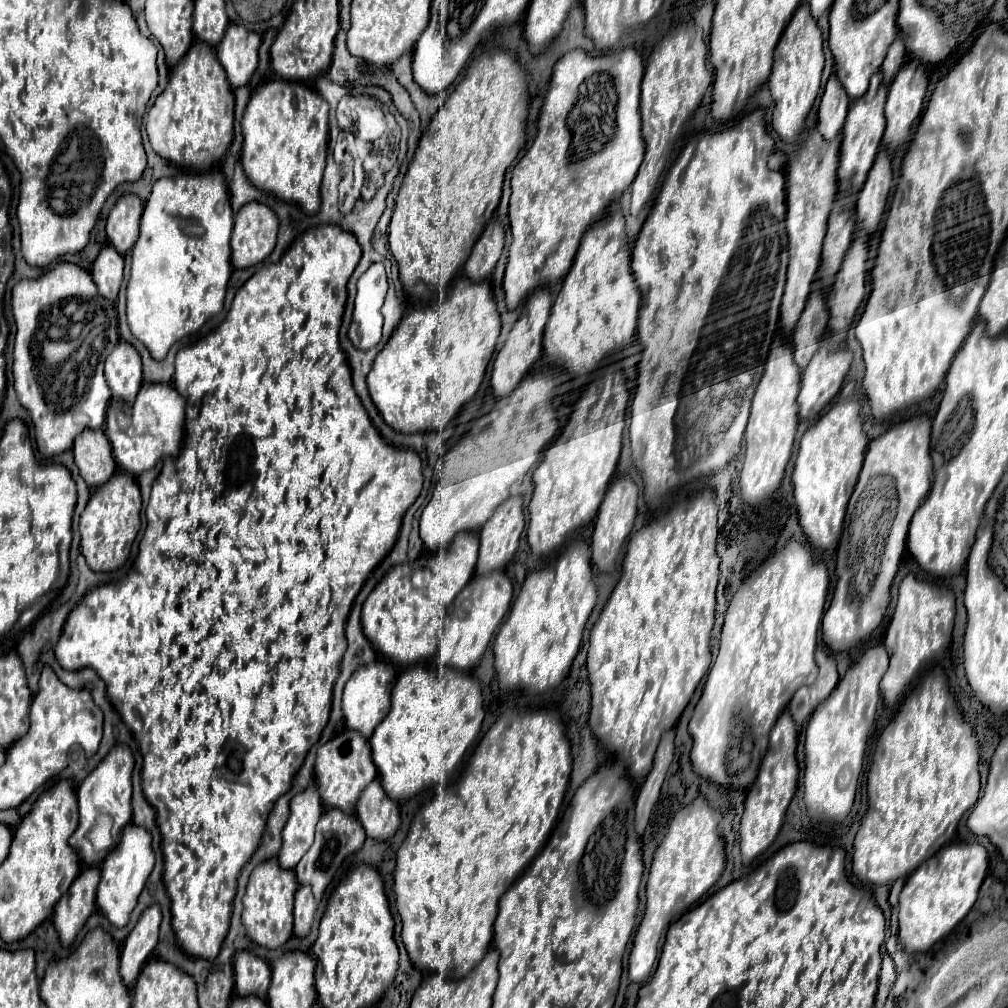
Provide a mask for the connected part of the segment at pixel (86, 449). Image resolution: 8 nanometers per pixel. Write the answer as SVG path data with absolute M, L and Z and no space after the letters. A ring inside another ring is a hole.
M84 429L74 441L74 459L90 489L104 485L116 471L110 441L104 429Z

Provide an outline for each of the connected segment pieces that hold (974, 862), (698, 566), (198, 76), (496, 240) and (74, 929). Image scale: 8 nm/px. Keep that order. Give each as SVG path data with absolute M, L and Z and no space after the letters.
M954 843L942 847L934 857L924 861L906 881L902 893L900 893L900 943L908 953L928 951L938 939L946 937L972 909L972 905L978 899L978 889L986 877L988 871L988 851L980 843Z
M702 491L688 499L684 507L678 505L662 519L636 531L636 537L632 535L626 549L622 577L590 631L588 673L592 685L592 709L588 723L604 749L626 761L626 775L636 783L642 783L650 773L662 733L678 723L712 661L710 635L714 627L716 585L720 575L720 557L716 555L716 513L718 507L714 493Z
M196 41L170 71L164 93L156 97L148 111L146 133L152 149L176 165L208 171L224 157L234 139L234 93L212 45Z
M492 217L486 231L474 245L470 259L466 261L464 273L468 275L468 279L472 279L472 281L488 279L502 255L502 249L504 249L504 229L502 229L500 221L496 217Z
M88 867L84 869L74 885L70 885L68 893L58 901L52 923L58 931L62 947L70 947L78 935L78 931L84 927L86 919L96 909L96 887L100 883L100 869Z

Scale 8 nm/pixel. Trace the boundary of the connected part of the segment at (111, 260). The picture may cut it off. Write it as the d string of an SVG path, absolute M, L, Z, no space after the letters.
M108 245L96 257L90 273L92 273L92 279L98 287L98 293L114 303L118 299L118 291L122 285L124 257L112 245Z

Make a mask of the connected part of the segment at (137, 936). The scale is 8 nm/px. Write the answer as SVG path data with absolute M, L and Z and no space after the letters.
M152 905L148 907L142 917L138 919L136 927L130 931L122 945L122 955L120 955L120 977L124 985L134 985L142 965L148 961L150 953L154 951L158 943L158 929L160 929L160 907Z

